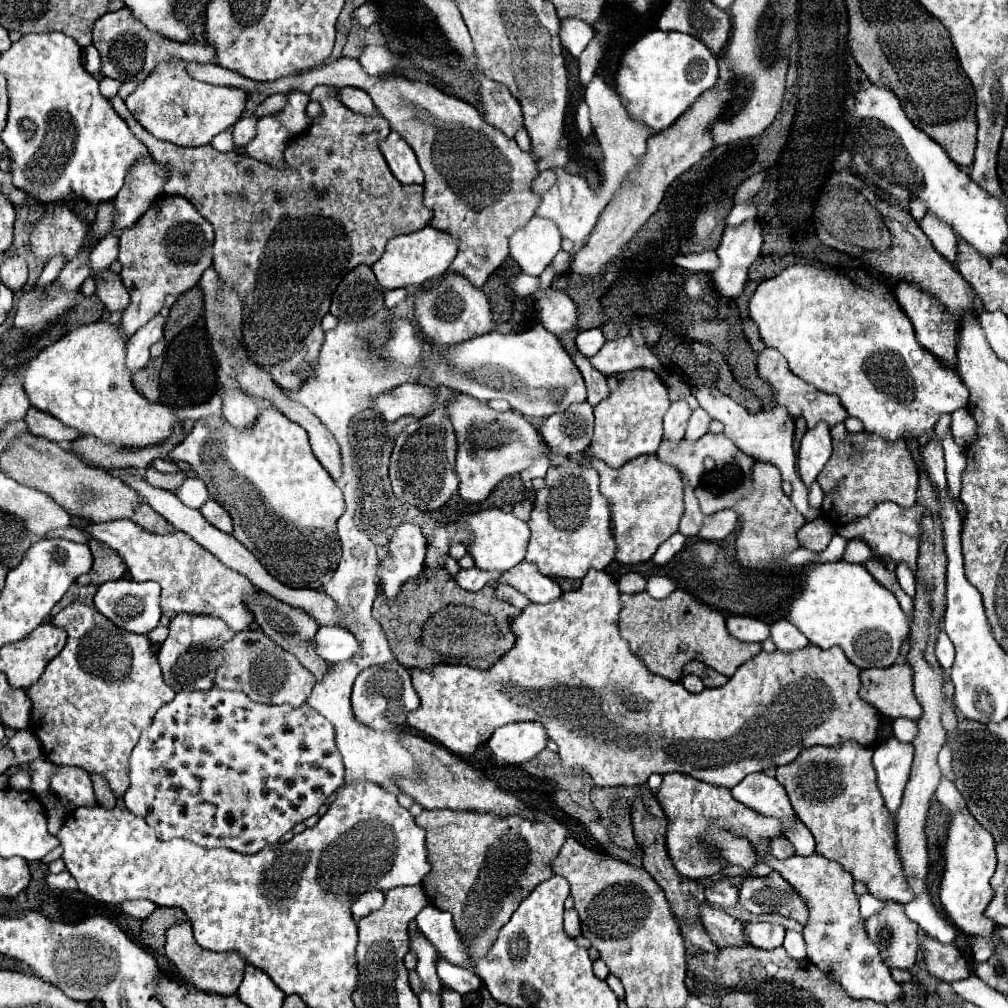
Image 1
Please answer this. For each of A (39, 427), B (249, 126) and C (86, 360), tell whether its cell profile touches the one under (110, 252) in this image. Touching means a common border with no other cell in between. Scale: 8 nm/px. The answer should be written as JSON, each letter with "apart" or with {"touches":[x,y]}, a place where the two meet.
{"A":"apart","B":"apart","C":"apart"}

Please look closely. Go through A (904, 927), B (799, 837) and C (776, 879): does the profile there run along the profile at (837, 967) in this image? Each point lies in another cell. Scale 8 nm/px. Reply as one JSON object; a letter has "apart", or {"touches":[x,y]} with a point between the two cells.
{"A":{"touches":[876,945]},"B":{"touches":[804,855]},"C":{"touches":[796,891]}}

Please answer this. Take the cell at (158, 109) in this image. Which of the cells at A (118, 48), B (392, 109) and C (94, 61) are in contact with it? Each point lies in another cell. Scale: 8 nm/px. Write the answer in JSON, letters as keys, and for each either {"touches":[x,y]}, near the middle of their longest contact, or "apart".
{"A":{"touches":[157,66]},"B":{"touches":[210,82]},"C":"apart"}

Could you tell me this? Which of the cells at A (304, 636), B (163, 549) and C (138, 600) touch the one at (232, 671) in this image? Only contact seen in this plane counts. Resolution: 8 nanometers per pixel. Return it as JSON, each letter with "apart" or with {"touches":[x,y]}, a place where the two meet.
{"A":{"touches":[288,652]},"B":{"touches":[245,629]},"C":"apart"}

